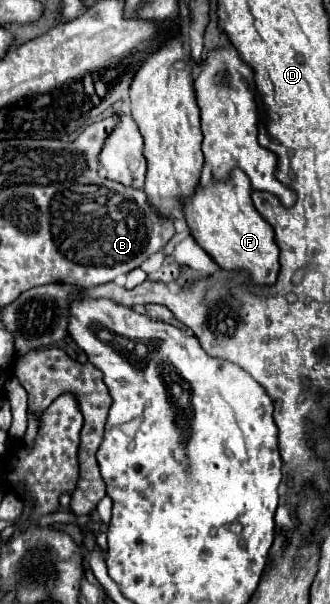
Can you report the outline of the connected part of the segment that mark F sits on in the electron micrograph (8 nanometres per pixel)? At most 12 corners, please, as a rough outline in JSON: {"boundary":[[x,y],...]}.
{"boundary":[[249,177],[185,201],[195,241],[221,269],[273,285],[279,245]]}

